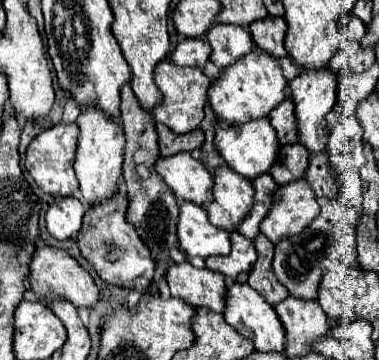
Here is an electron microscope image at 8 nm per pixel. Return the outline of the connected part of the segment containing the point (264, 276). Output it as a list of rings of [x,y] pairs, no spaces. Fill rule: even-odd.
[[[256,236],[254,238],[254,246],[258,252],[258,260],[252,268],[252,276],[248,278],[248,284],[270,304],[276,306],[280,304],[288,292],[286,288],[276,280],[274,272],[272,272],[272,256],[274,256],[274,244],[264,236]]]

